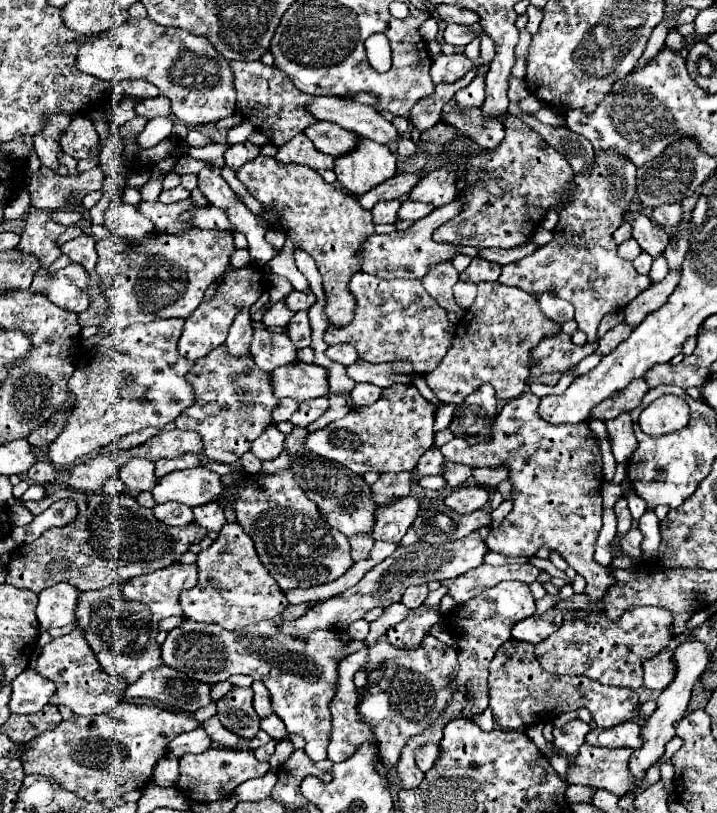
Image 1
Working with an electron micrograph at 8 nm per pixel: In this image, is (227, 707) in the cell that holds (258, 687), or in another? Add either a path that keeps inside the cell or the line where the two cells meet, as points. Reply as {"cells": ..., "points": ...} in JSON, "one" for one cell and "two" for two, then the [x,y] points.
{"cells":"two","points":[[251,687],[253,690],[254,710],[261,719]]}

